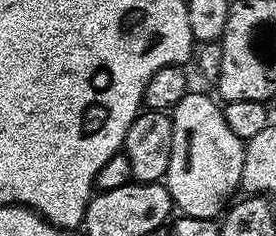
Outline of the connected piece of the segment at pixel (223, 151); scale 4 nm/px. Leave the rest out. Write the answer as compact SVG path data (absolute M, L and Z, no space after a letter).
M189 91L173 107L171 160L165 176L174 206L184 216L201 220L212 220L224 210L225 196L240 184L245 157L244 140L227 127L222 106L210 97Z

